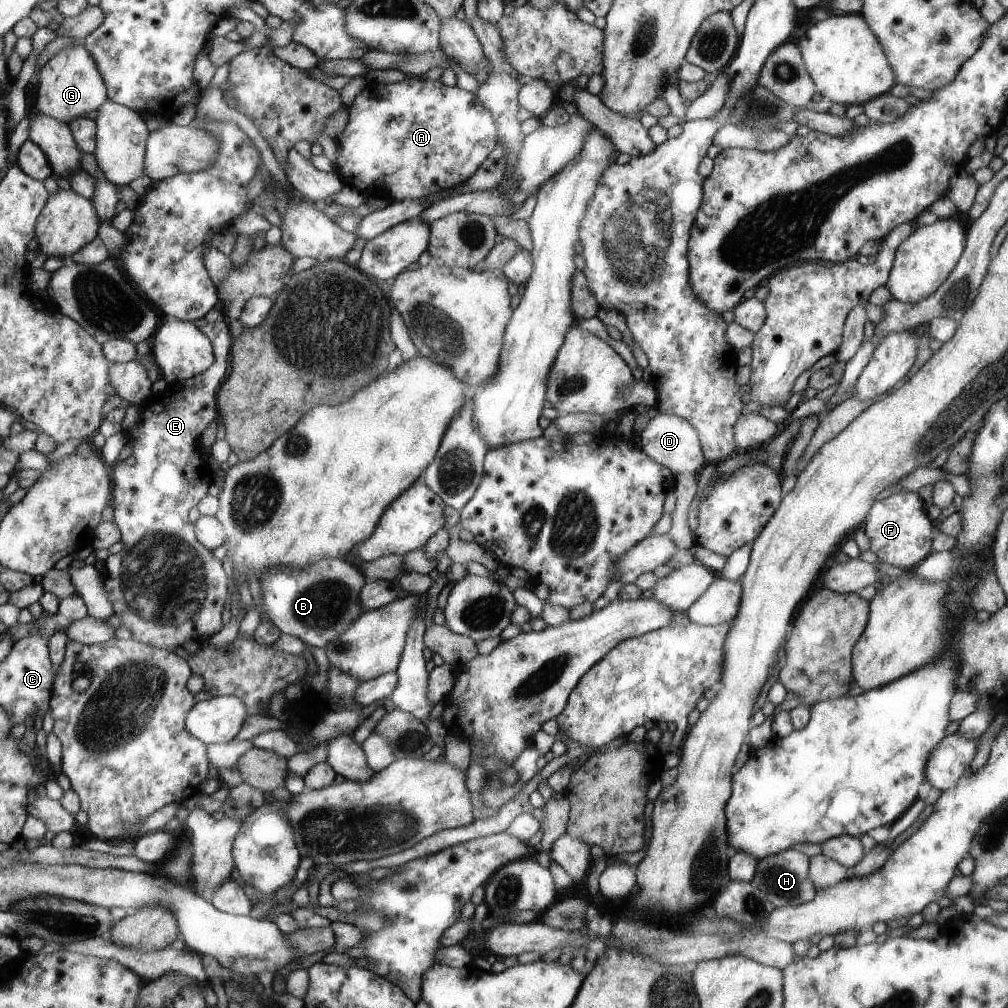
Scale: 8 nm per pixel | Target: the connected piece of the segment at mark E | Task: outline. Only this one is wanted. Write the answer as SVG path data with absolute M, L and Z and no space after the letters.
M203 317L193 322L213 344L213 354L216 356L214 365L206 373L194 376L189 381L169 384L165 391L137 406L139 423L132 432L127 432L127 444L132 444L131 454L136 463L132 466L119 463L113 473L115 522L122 528L126 548L107 560L107 570L103 574L107 596L114 604L115 613L124 619L126 630L133 633L134 641L170 653L182 647L186 640L201 643L205 641L205 636L212 637L223 628L222 610L228 598L228 576L222 568L222 561L198 541L197 528L190 521L189 512L209 494L214 482L204 447L198 438L204 428L216 420L216 392L228 374L230 348L233 347L226 321L225 318L220 322L208 322Z

